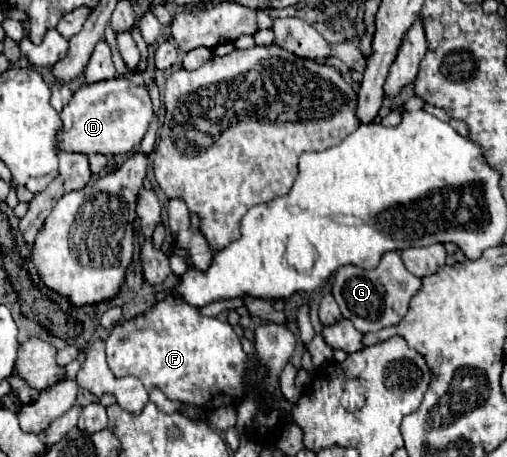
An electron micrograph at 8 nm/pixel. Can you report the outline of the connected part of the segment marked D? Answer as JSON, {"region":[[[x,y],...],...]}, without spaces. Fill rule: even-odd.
{"region":[[[114,77],[82,85],[74,93],[72,101],[60,111],[62,129],[58,131],[58,151],[84,153],[84,155],[130,153],[138,149],[152,117],[154,117],[152,101],[146,87],[136,87],[126,77]]]}

